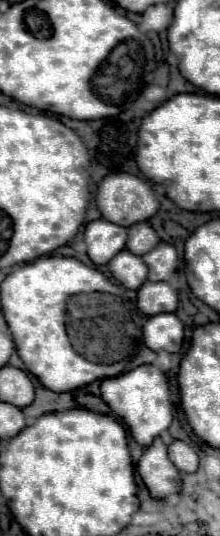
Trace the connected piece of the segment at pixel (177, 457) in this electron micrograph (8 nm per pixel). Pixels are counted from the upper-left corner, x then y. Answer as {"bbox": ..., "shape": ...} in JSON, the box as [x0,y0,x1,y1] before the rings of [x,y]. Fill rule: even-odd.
{"bbox":[168,441,198,473],"shape":[[[172,441],[172,445],[168,447],[168,457],[184,473],[194,473],[198,469],[196,451],[190,445],[186,445],[184,441]]]}

